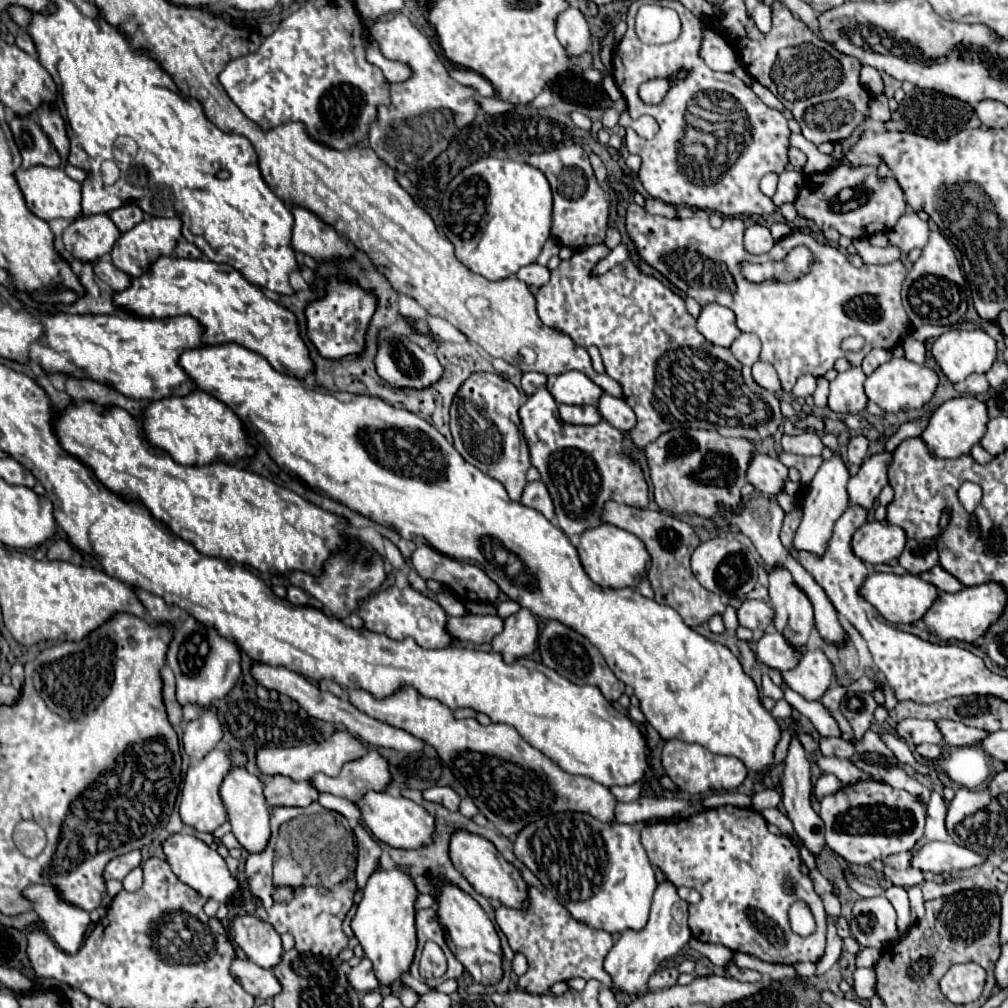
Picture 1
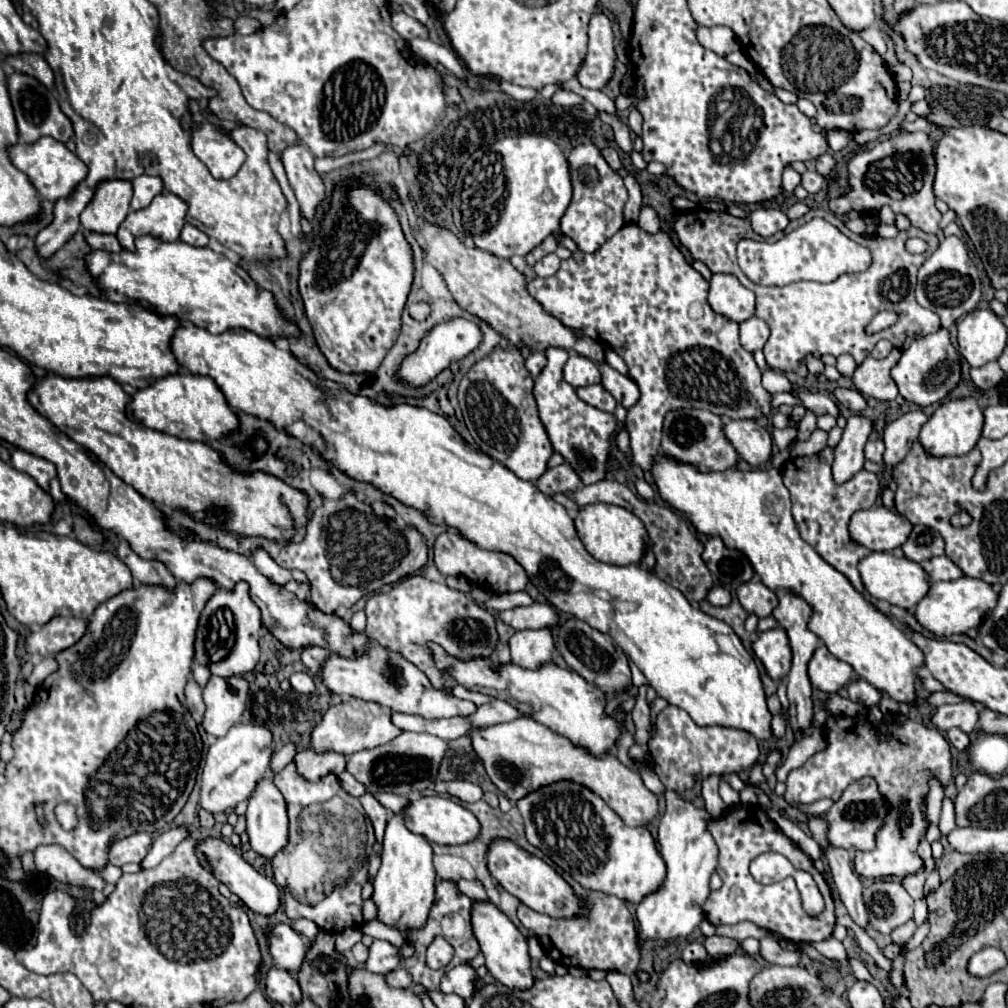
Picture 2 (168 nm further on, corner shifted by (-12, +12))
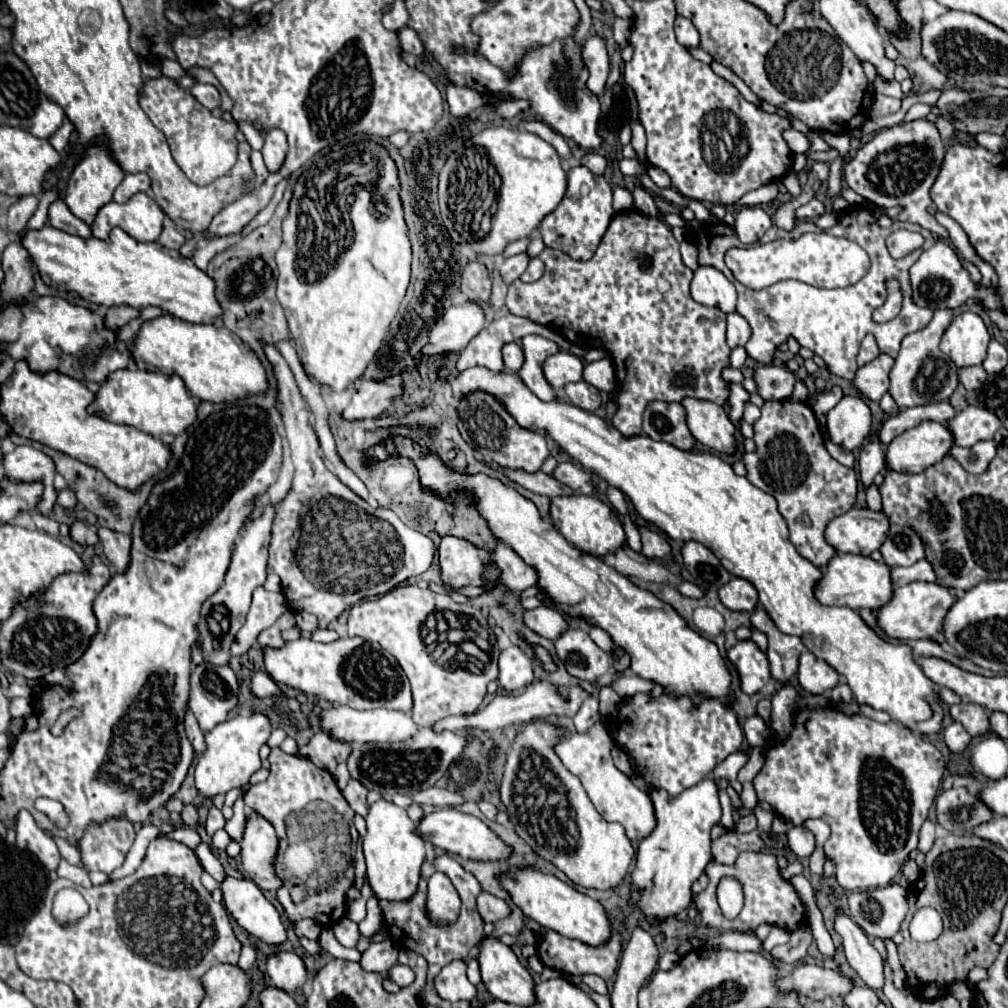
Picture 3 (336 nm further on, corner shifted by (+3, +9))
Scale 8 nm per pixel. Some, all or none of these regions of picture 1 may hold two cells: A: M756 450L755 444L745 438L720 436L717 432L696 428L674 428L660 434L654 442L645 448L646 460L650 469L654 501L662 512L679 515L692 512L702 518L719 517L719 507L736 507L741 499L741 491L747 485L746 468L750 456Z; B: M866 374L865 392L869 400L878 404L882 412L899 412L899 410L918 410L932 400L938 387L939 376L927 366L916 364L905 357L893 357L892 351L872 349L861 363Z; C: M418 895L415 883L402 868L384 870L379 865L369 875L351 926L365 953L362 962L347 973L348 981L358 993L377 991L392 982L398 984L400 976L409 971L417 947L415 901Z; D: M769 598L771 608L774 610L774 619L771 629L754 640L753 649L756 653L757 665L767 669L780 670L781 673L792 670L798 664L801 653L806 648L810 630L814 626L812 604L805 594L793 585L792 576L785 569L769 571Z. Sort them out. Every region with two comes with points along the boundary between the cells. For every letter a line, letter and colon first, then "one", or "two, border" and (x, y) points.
A: one
B: two, border (892, 356), (879, 366), (866, 376)
C: two, border (365, 954), (372, 964), (372, 969), (378, 982), (382, 986)
D: two, border (771, 628), (786, 641), (800, 653)

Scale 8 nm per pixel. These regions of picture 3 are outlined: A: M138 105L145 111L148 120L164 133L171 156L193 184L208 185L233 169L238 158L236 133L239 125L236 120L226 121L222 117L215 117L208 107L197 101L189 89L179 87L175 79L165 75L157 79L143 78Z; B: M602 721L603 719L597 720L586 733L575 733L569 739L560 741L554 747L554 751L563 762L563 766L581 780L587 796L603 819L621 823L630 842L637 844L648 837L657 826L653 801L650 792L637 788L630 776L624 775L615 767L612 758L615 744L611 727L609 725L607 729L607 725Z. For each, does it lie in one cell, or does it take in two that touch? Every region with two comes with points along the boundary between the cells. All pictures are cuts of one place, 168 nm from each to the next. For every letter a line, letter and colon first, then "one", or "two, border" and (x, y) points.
A: one
B: one

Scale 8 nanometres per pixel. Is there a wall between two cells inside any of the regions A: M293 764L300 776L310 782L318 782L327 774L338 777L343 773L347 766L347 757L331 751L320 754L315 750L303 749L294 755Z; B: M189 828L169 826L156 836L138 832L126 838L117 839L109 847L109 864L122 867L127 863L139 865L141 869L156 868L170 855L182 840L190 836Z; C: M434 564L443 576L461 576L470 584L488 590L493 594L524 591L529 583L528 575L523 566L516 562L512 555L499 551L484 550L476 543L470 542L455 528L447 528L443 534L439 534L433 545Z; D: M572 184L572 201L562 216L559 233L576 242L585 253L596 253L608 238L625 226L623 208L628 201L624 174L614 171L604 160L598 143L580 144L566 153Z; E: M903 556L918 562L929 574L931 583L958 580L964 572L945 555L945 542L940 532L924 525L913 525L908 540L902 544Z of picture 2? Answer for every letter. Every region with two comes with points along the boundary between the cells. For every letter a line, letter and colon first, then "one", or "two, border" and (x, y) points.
A: one
B: two, border (154, 836), (148, 851), (139, 864)
C: one
D: one
E: two, border (944, 555), (935, 555), (927, 560), (918, 562)

